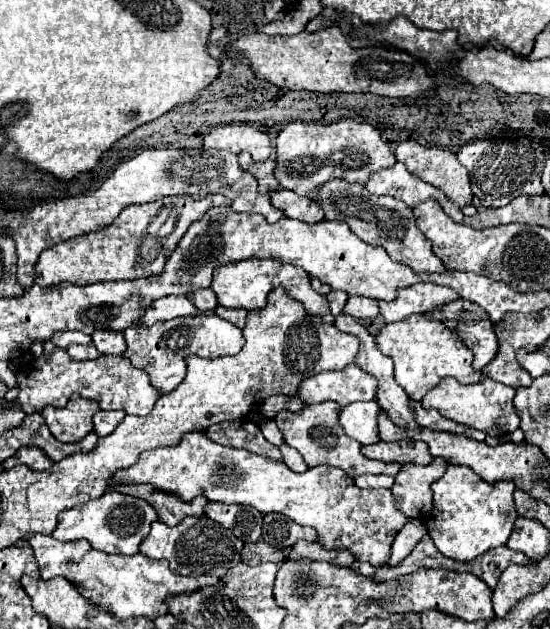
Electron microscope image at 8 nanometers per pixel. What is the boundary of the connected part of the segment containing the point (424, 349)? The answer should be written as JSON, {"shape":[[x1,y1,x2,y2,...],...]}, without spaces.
{"shape":[[409,315,403,321,387,323,375,335,381,353,395,363,395,381,405,389,411,399,423,399,443,377,455,377,459,383,481,383,487,375,473,369,473,353,467,345,449,331,443,323,427,319,425,315]]}

